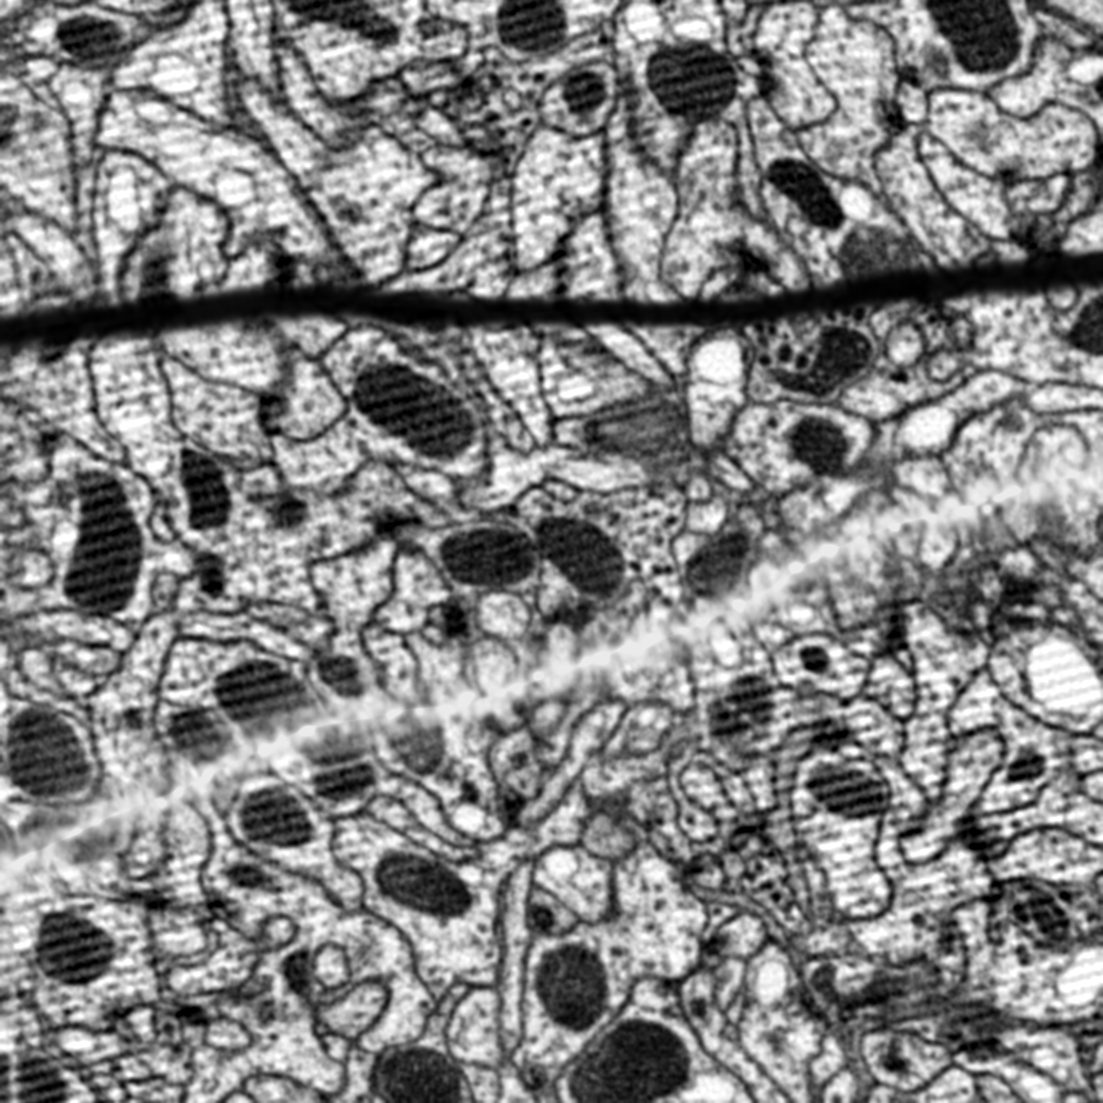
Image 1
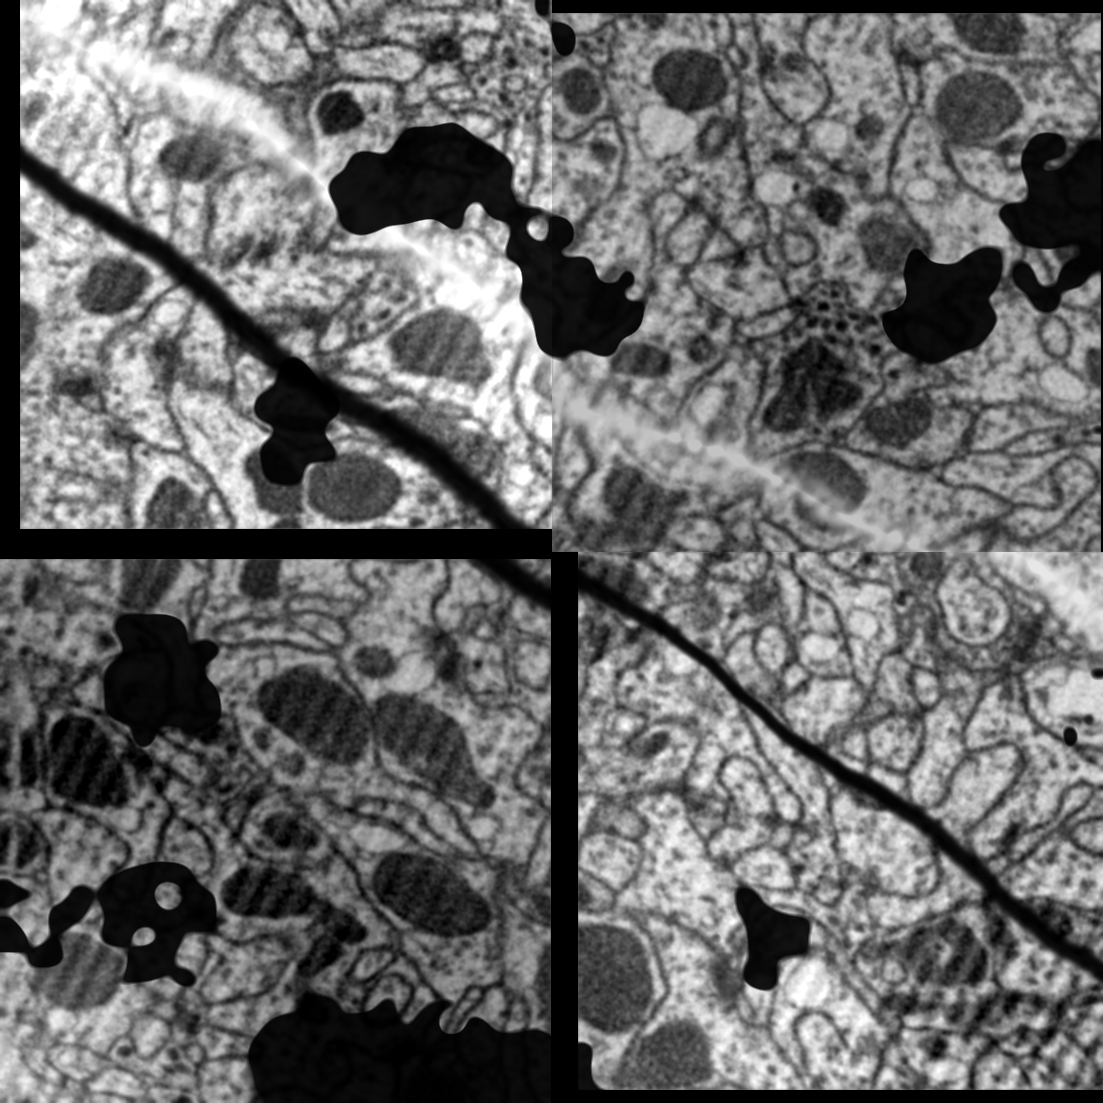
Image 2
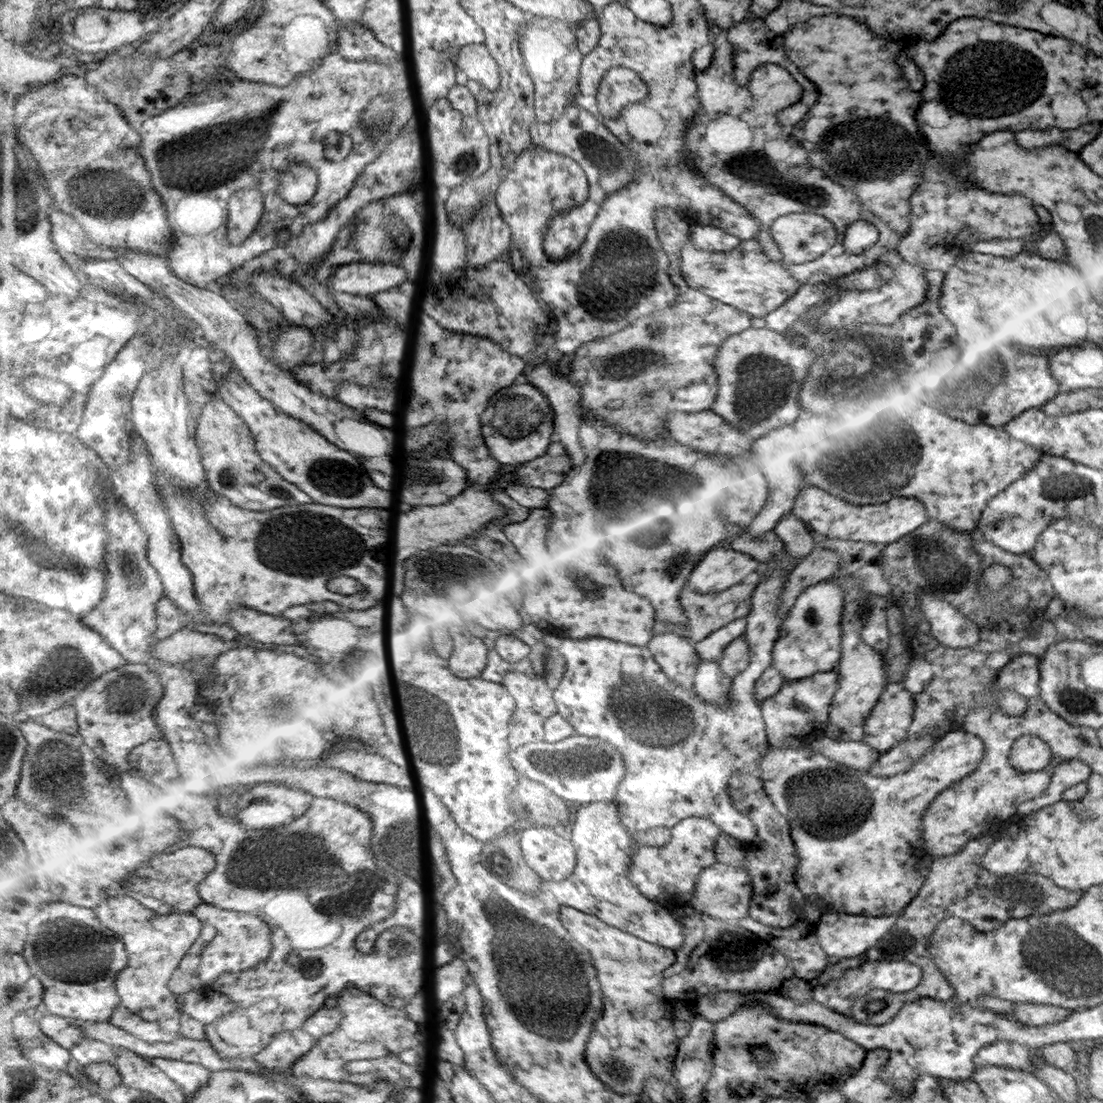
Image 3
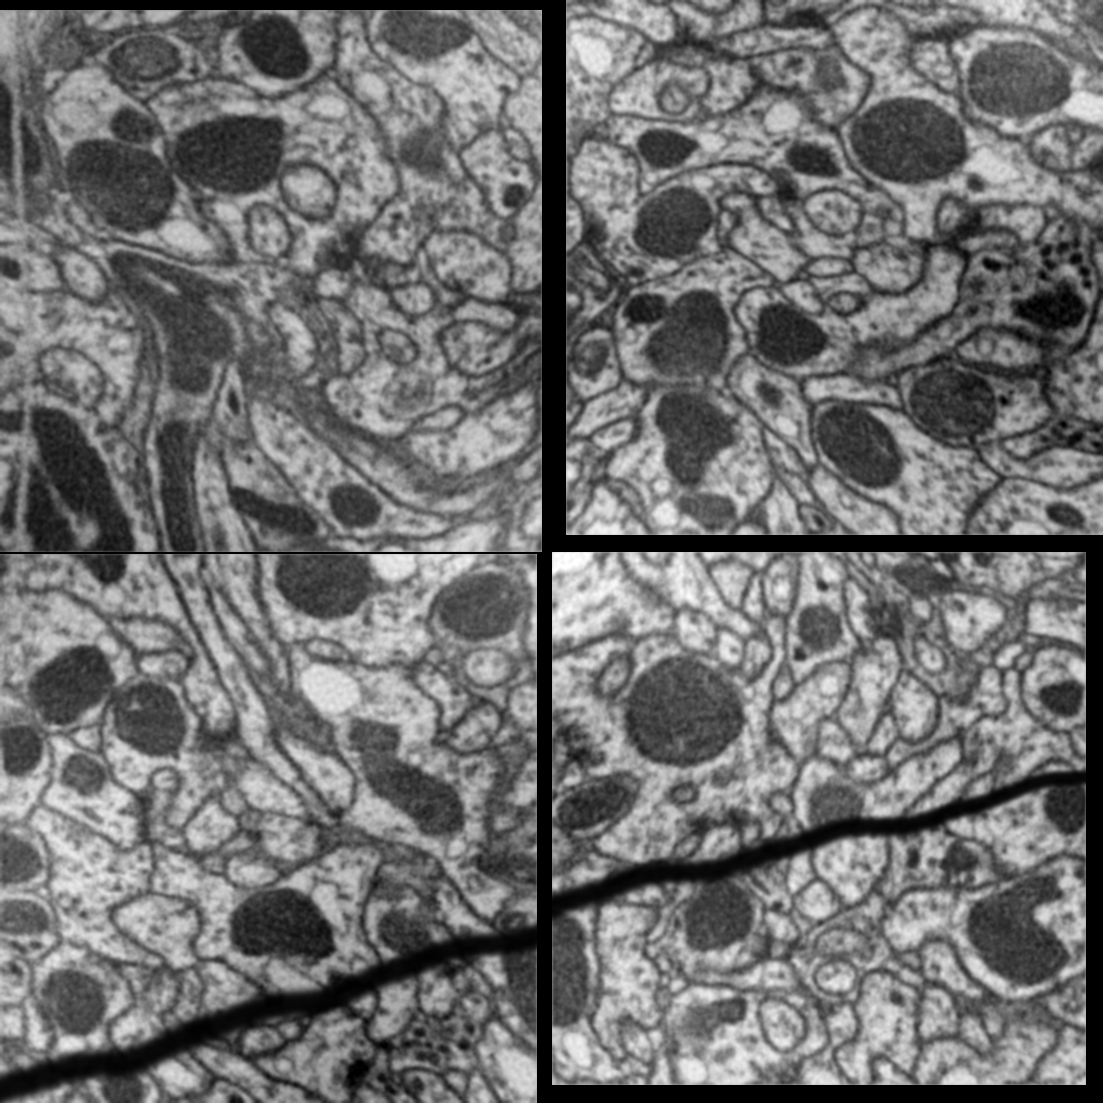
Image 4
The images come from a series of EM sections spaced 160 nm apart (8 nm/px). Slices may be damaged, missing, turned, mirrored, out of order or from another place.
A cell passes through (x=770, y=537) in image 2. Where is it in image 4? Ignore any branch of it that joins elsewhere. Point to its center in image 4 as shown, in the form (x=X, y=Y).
(x=874, y=526)

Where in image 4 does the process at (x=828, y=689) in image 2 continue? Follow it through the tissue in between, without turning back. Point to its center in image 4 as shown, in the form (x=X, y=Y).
(x=799, y=719)

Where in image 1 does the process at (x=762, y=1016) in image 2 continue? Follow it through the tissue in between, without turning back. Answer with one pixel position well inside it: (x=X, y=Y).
(x=731, y=973)

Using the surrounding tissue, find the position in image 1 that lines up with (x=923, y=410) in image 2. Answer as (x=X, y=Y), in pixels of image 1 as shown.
(x=929, y=365)

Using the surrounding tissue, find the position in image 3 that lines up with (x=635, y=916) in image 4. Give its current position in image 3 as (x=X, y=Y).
(x=641, y=953)

